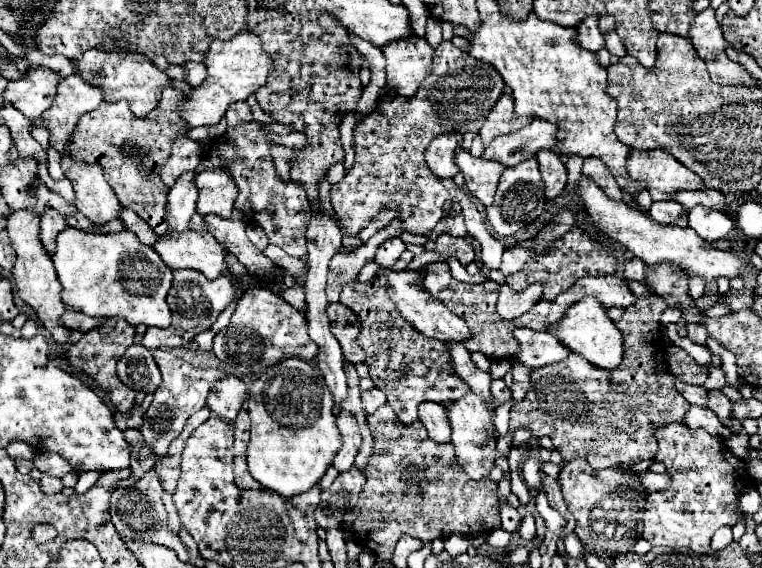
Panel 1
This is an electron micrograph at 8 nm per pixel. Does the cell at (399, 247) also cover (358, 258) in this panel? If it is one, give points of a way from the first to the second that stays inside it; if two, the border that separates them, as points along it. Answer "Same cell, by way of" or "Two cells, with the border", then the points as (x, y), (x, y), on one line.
Two cells, with the border (374, 262), (376, 251), (378, 251), (380, 245), (384, 243), (384, 241), (387, 241), (388, 239), (394, 237), (400, 237)

